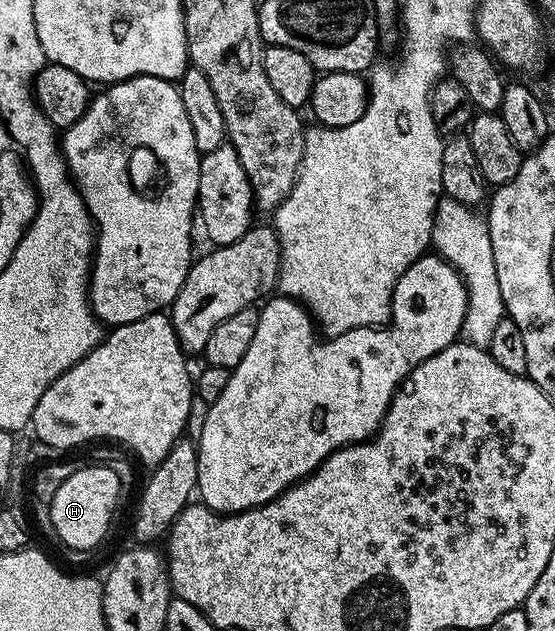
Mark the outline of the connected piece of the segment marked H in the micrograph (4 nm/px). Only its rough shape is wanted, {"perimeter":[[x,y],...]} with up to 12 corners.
{"perimeter":[[106,465],[75,468],[48,502],[70,549],[106,537],[122,477]]}

